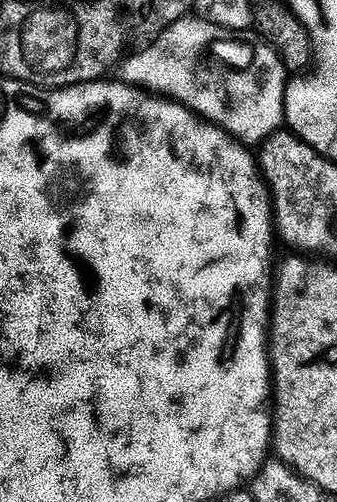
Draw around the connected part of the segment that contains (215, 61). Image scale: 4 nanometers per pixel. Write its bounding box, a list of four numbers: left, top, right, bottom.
[120,17,288,147]

